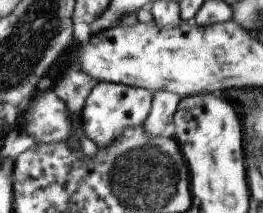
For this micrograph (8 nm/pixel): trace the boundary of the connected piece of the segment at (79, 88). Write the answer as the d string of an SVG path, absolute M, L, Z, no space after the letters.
M77 70L69 71L67 75L63 75L59 79L59 83L56 83L53 87L51 85L47 87L52 89L59 99L63 100L67 109L69 109L69 113L77 119L82 112L85 100L89 97L89 93L98 83L99 81L89 77L85 71L79 72Z

